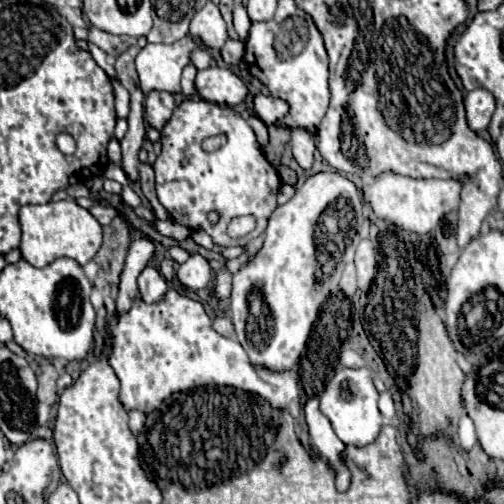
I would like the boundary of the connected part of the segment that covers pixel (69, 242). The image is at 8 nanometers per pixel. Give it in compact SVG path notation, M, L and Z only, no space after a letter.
M73 198L23 206L19 212L19 220L23 228L23 238L19 246L21 254L29 264L37 268L43 268L63 256L73 258L81 266L85 266L97 254L103 240L103 228L97 222L97 218L89 210L81 208Z

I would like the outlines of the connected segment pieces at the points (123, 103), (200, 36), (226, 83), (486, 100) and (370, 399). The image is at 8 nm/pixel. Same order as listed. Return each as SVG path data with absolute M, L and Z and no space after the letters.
M113 80L113 88L115 88L115 108L117 108L117 116L119 118L127 118L127 112L129 112L129 92L117 80Z
M207 2L191 20L189 34L199 40L209 50L219 50L227 40L225 22L221 18L219 8L213 2Z
M211 66L207 70L199 70L195 76L195 92L209 102L221 106L235 106L245 100L247 86L243 80L233 74L229 68Z
M475 88L465 96L467 122L473 132L481 132L489 126L491 116L495 112L495 98L485 88Z
M337 368L335 376L327 382L325 392L319 398L319 410L329 418L335 434L343 444L367 446L375 442L383 420L377 408L377 390L373 384L373 376L369 368Z

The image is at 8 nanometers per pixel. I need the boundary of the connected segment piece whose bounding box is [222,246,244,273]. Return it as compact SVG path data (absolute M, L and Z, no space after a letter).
M236 246L236 247L230 247L226 248L222 255L226 260L228 260L228 263L230 263L230 266L232 264L232 267L228 267L230 270L232 270L232 273L238 272L241 268L237 264L238 257L244 253L244 247L243 246Z

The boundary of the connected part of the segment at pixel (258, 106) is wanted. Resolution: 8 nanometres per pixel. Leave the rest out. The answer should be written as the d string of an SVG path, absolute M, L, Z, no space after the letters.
M257 94L253 96L253 108L255 108L255 114L269 126L269 124L275 124L275 120L283 118L289 110L287 102L279 100L279 98L273 98L273 96L265 96L265 94Z

